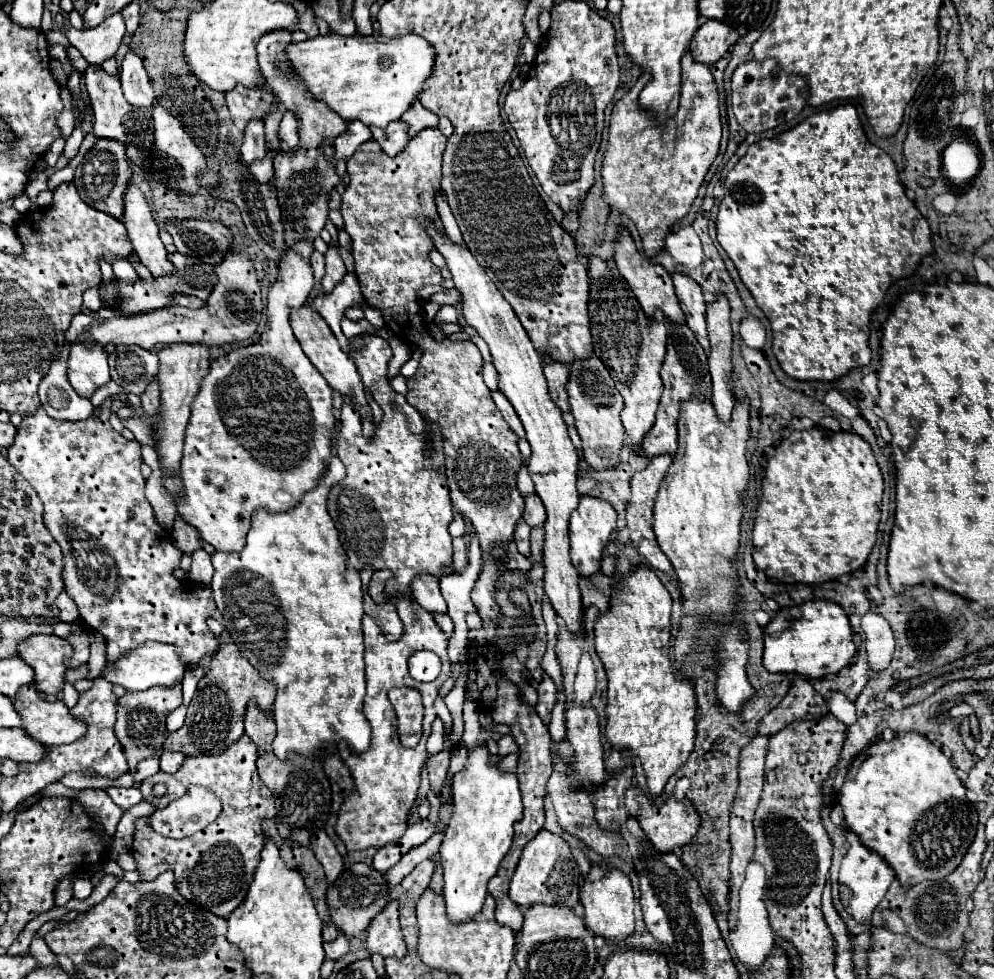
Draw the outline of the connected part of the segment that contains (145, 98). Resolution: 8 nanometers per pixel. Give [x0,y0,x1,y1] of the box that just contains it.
[120,48,156,108]

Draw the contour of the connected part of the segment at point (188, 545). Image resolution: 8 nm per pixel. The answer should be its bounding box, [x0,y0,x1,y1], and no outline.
[172,516,202,554]

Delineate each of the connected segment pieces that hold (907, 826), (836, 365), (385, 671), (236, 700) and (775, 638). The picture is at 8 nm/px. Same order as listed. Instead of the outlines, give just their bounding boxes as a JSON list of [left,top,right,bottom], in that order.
[[838,732,978,890],[716,104,934,382],[336,598,450,850],[164,638,276,756],[764,600,856,678]]

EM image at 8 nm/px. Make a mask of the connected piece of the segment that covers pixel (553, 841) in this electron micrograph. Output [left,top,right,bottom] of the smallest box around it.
[510,830,582,908]

